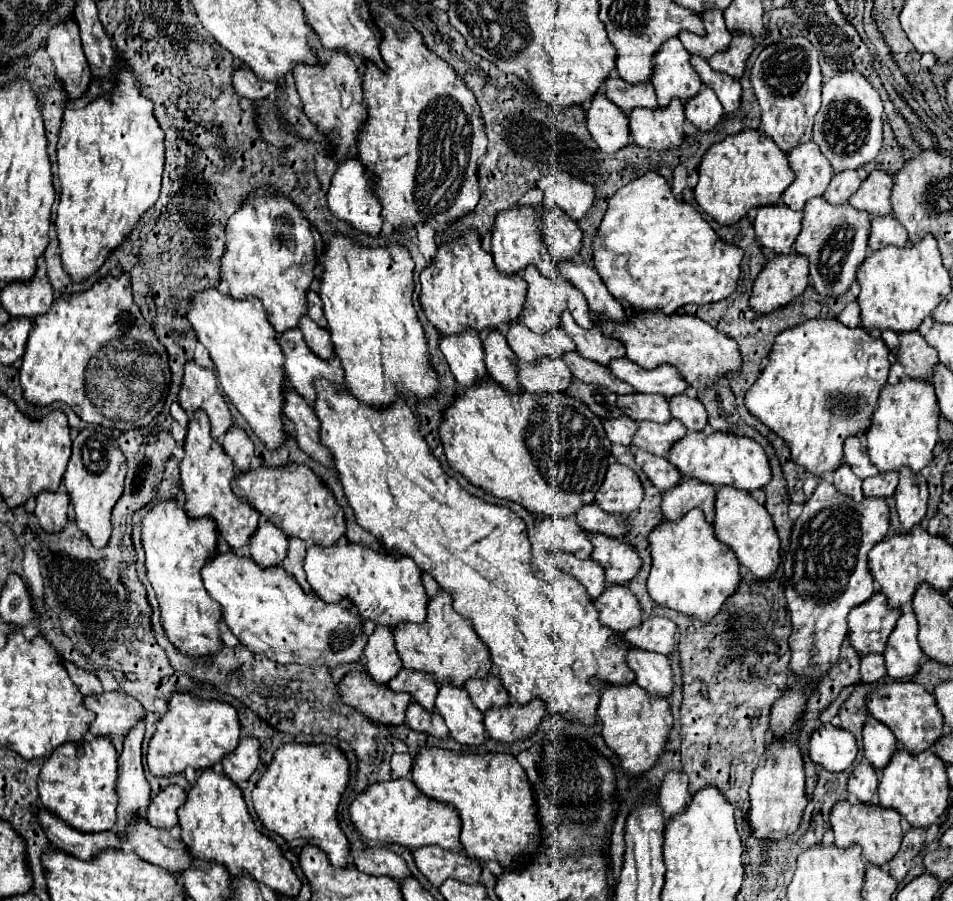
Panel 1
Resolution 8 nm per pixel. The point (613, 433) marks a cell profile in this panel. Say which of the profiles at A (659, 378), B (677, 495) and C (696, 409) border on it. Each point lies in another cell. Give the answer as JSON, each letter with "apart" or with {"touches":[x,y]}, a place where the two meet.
{"A":"apart","B":"apart","C":"apart"}

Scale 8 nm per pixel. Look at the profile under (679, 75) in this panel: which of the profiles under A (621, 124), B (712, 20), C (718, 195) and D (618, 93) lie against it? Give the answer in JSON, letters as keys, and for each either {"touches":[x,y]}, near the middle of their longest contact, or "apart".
{"A":"apart","B":{"touches":[684,45]},"C":"apart","D":{"touches":[655,93]}}

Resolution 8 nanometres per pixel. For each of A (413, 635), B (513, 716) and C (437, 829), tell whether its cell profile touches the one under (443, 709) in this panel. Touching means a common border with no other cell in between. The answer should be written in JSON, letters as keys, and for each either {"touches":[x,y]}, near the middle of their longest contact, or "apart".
{"A":{"touches":[452,683]},"B":{"touches":[484,725]},"C":"apart"}

